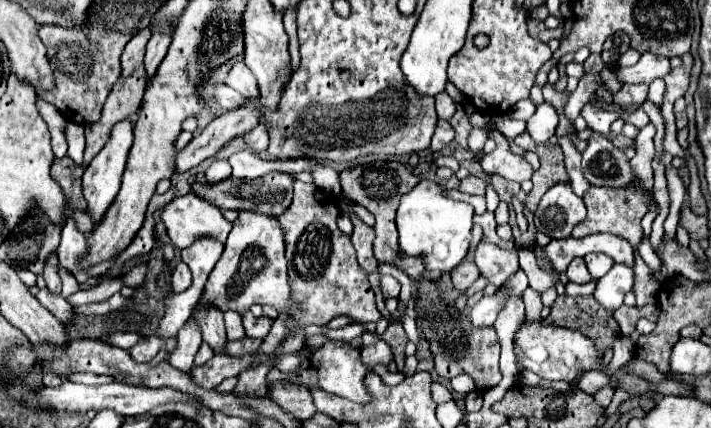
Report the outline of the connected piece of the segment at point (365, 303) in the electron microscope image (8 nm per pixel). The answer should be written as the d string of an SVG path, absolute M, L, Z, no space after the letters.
M294 181L294 199L290 209L278 217L286 237L286 259L288 259L288 281L292 295L308 299L308 307L298 315L280 315L266 339L256 353L260 355L286 355L304 347L304 333L300 327L314 323L326 325L338 315L350 315L354 321L377 322L381 313L374 303L374 291L368 281L368 273L358 265L356 251L348 235L338 229L336 219L340 207L334 195L318 189L316 183Z

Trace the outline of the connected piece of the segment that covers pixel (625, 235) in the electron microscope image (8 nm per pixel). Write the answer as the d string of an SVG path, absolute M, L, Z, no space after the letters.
M648 123L636 137L638 153L634 155L634 159L630 159L630 165L636 173L636 185L628 187L628 189L592 187L588 191L588 195L584 197L588 217L580 225L576 225L576 231L572 233L572 237L586 237L592 233L612 233L612 235L618 235L618 237L630 241L634 247L640 245L640 241L642 241L640 221L648 211L648 203L650 203L650 195L652 195L652 159L654 159L652 139L654 139L654 135L656 135L656 127L654 127L654 123Z

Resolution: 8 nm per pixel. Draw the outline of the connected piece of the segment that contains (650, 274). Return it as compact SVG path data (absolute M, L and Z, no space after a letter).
M636 249L636 261L634 261L634 273L636 273L636 285L634 285L634 293L636 293L636 305L644 307L648 303L656 301L656 293L660 289L660 283L654 277L654 271L642 261L638 249Z

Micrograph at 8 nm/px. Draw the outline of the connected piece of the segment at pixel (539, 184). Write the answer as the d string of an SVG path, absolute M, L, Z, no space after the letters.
M524 131L522 135L518 135L518 137L514 139L514 143L520 145L520 149L538 153L540 163L542 163L540 169L534 171L534 175L532 175L534 189L528 193L528 197L526 197L526 200L522 203L522 213L525 208L534 211L536 205L540 203L542 195L544 195L550 187L568 181L568 173L566 173L566 169L564 169L564 155L562 155L558 137L552 137L552 139L548 139L546 143L536 143L536 141L532 141L532 137L528 135L528 131Z

